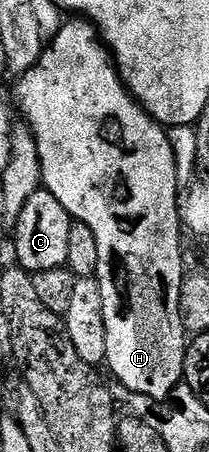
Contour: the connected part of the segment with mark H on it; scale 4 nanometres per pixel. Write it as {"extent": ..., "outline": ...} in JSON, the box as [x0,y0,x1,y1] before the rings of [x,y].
{"extent":[16,19,186,403],"outline":[[[87,19],[68,20],[61,24],[60,30],[45,44],[44,52],[38,59],[37,65],[19,78],[20,86],[16,89],[16,97],[20,100],[21,111],[24,112],[23,120],[36,140],[44,176],[43,188],[52,192],[54,199],[58,199],[58,203],[66,207],[73,221],[88,224],[94,233],[95,242],[98,243],[98,267],[95,279],[102,291],[102,315],[106,319],[106,369],[109,369],[130,392],[164,403],[171,398],[177,385],[181,384],[186,348],[186,330],[182,312],[182,294],[186,289],[186,268],[184,269],[184,249],[180,246],[182,205],[178,197],[176,201],[176,153],[172,150],[171,139],[164,134],[167,133],[165,126],[159,121],[152,120],[151,115],[136,102],[135,97],[125,87],[103,40],[98,36],[96,26]]]}

